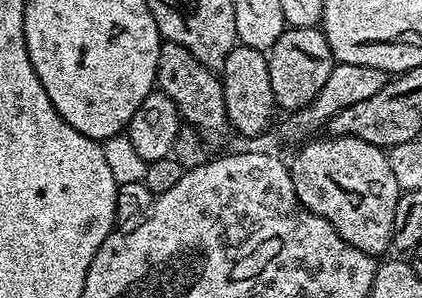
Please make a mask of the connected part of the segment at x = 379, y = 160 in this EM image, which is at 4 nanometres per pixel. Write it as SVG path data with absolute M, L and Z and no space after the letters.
M348 134L326 136L303 146L289 169L299 202L317 216L329 220L341 238L361 248L361 252L380 256L392 249L393 212L397 212L399 185L389 168L387 150Z

